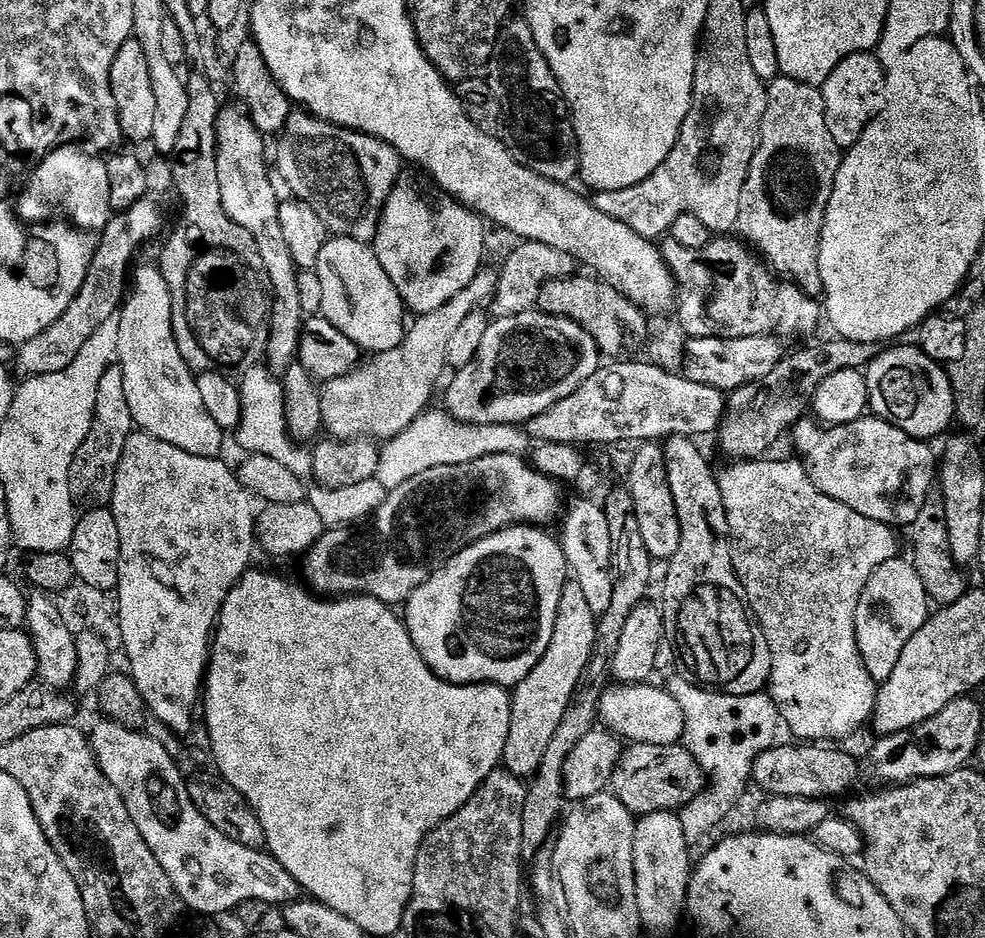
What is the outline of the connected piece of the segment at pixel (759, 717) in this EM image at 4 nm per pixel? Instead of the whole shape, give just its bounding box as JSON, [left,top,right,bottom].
[666,676,782,845]

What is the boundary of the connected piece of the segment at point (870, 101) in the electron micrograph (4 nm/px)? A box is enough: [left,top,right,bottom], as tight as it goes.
[822,52,886,150]

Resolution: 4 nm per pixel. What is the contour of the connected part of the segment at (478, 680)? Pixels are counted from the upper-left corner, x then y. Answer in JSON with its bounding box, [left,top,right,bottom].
[406,526,570,690]

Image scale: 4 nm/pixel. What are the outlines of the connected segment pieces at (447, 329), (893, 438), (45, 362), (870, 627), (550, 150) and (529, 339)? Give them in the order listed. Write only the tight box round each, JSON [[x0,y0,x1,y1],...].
[[320,267,498,442],[790,414,938,526],[16,198,164,377],[856,558,930,682],[486,18,580,185],[444,310,602,426]]

